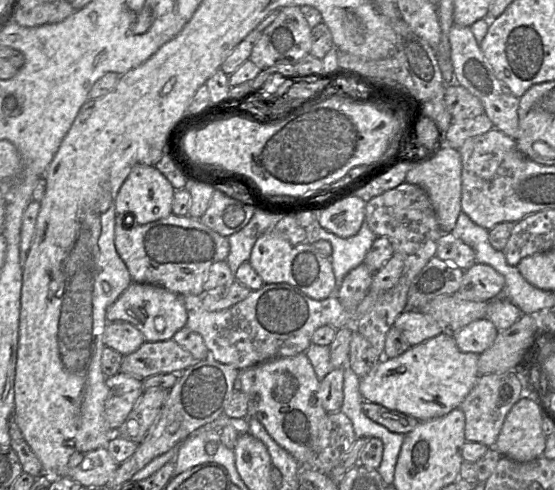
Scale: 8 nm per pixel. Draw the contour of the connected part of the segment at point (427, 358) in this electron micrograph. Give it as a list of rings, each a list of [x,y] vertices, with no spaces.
[[[441,333],[394,358],[382,358],[379,364],[365,377],[360,378],[359,390],[364,401],[379,404],[389,410],[412,416],[419,421],[427,421],[448,414],[460,407],[463,400],[474,387],[478,377],[477,353],[462,352],[449,333]]]

